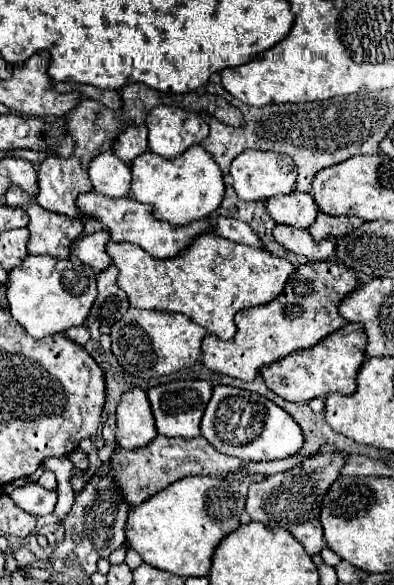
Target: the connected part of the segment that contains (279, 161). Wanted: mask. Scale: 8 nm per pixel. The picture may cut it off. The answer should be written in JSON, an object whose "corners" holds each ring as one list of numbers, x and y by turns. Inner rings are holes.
{"corners":[[246,150,238,154,232,162,230,176,234,180,234,190,238,198,248,202,266,202,268,198,290,194,294,190,296,182,296,166,286,156,280,156,276,152,260,152,260,150]]}

